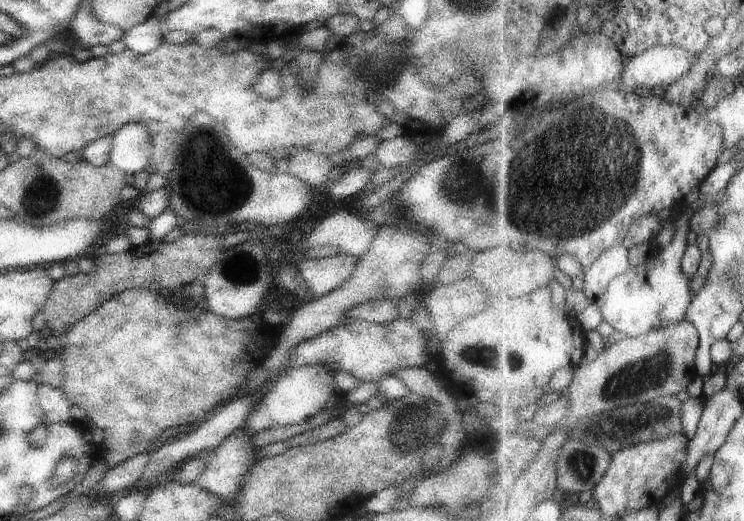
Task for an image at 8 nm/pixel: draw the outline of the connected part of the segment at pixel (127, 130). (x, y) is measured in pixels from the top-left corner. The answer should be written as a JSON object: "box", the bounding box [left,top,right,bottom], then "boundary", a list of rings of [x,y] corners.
{"box":[110,123,153,179],"boundary":[[[139,123],[124,126],[116,132],[110,152],[110,163],[131,179],[136,173],[151,170],[153,141],[150,132]]]}

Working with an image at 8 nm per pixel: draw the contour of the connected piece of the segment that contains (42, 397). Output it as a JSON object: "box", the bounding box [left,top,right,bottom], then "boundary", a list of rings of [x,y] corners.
{"box":[37,383,72,423],"boundary":[[[42,383],[37,386],[39,406],[43,409],[48,423],[69,422],[72,419],[72,404],[63,389]]]}

